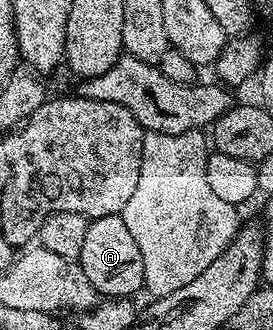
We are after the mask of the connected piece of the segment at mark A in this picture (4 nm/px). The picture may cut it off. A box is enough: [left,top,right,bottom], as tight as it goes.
[78,214,144,297]

